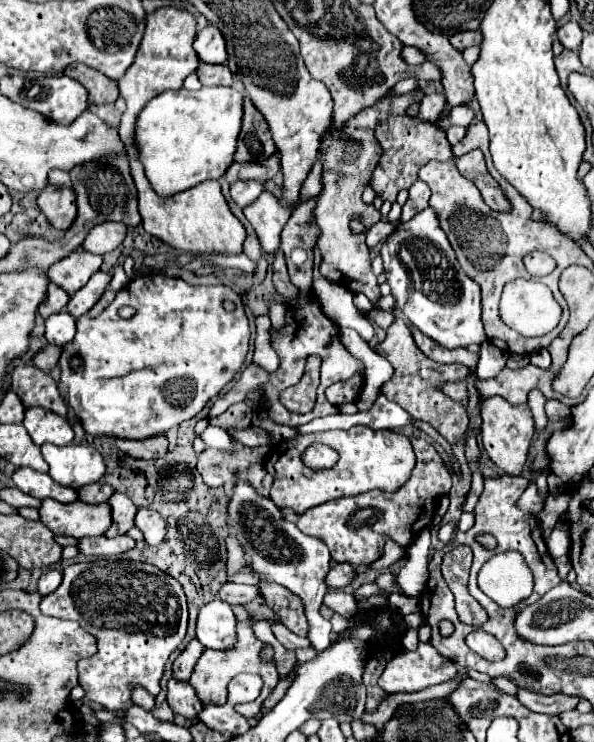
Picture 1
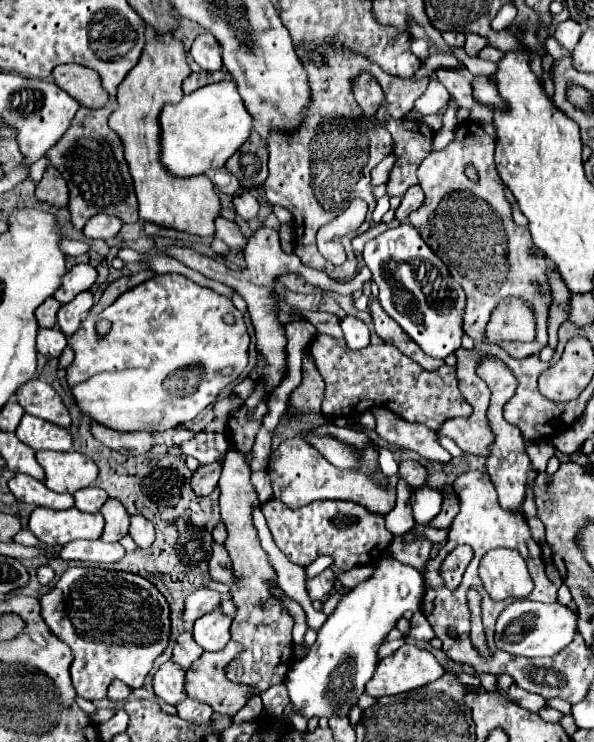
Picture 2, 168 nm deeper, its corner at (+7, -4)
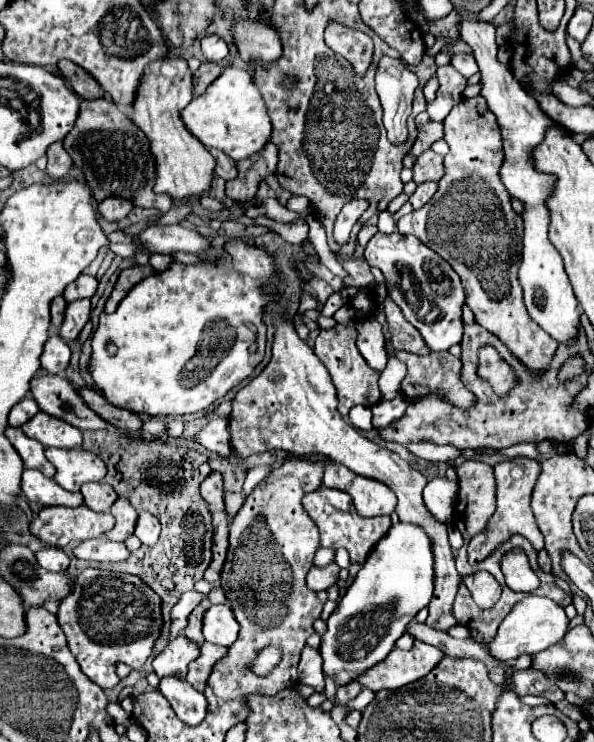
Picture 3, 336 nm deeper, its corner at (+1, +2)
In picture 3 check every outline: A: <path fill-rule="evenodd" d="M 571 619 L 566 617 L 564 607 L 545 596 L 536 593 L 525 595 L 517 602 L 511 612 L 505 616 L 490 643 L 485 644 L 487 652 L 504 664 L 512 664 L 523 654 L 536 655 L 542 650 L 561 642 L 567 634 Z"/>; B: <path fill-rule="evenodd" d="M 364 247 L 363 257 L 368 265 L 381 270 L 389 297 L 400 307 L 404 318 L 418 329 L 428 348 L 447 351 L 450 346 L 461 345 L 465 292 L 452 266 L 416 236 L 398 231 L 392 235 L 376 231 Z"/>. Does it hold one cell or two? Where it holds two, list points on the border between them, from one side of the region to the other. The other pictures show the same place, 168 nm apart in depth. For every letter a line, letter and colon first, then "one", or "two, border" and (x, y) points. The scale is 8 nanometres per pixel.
A: one
B: one

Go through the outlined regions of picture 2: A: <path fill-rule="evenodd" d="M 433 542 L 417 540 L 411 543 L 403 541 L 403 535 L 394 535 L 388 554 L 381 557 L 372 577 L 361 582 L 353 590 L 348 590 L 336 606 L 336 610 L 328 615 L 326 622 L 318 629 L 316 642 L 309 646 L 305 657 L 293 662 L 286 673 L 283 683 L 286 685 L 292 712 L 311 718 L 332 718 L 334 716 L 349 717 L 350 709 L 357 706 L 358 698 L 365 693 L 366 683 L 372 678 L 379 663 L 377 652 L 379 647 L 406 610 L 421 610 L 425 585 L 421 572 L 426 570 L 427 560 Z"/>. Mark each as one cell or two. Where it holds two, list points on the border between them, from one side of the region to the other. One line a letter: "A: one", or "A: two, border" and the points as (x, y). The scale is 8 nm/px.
A: two, border (389, 555), (414, 566), (420, 572)

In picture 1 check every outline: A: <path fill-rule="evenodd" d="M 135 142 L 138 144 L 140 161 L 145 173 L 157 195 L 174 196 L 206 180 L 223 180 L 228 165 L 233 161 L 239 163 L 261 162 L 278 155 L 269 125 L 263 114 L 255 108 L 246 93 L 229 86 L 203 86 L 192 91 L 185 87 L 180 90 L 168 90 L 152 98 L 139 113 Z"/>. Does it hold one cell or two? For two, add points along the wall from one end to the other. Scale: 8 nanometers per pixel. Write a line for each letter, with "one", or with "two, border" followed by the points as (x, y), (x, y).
A: two, border (246, 97), (243, 100), (243, 113), (233, 155), (234, 160)

